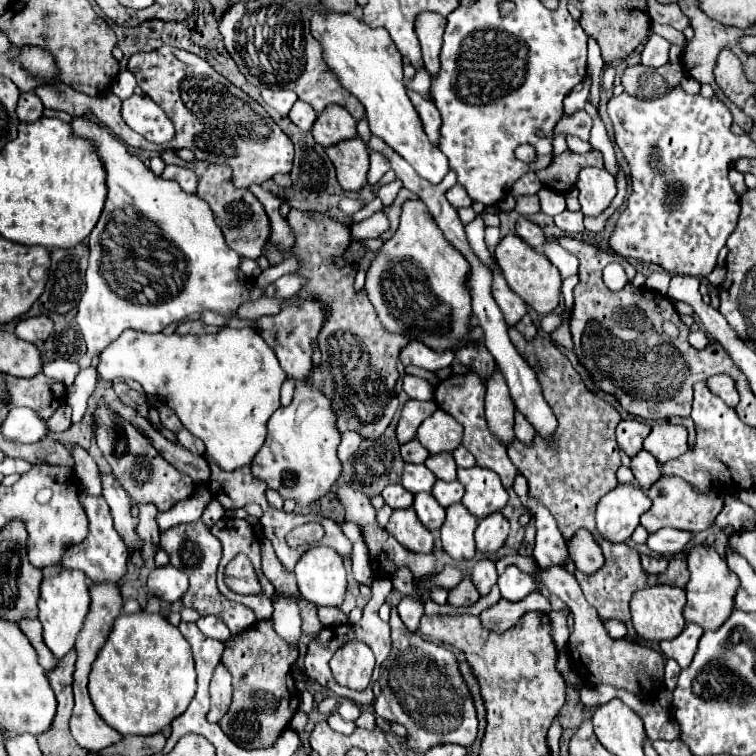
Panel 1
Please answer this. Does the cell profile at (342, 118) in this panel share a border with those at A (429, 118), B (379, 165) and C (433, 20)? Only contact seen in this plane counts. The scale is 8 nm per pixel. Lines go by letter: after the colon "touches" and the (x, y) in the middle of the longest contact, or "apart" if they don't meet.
A: apart
B: apart
C: apart

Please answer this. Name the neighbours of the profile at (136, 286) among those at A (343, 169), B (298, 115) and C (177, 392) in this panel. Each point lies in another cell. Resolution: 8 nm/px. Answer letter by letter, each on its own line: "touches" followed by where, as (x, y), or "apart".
A: apart
B: apart
C: touches (125, 330)

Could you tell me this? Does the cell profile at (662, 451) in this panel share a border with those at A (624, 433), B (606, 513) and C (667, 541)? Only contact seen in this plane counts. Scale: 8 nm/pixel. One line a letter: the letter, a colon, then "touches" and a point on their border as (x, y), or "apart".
A: touches (646, 437)
B: apart
C: apart

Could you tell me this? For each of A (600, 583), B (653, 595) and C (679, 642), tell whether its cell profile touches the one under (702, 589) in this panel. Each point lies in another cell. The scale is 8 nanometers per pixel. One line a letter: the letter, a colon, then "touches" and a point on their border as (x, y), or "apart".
A: touches (687, 571)
B: touches (684, 605)
C: touches (696, 624)

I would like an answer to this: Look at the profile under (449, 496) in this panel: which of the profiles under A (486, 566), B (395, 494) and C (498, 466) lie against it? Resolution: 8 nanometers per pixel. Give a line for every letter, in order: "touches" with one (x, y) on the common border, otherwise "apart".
A: apart
B: apart
C: apart

